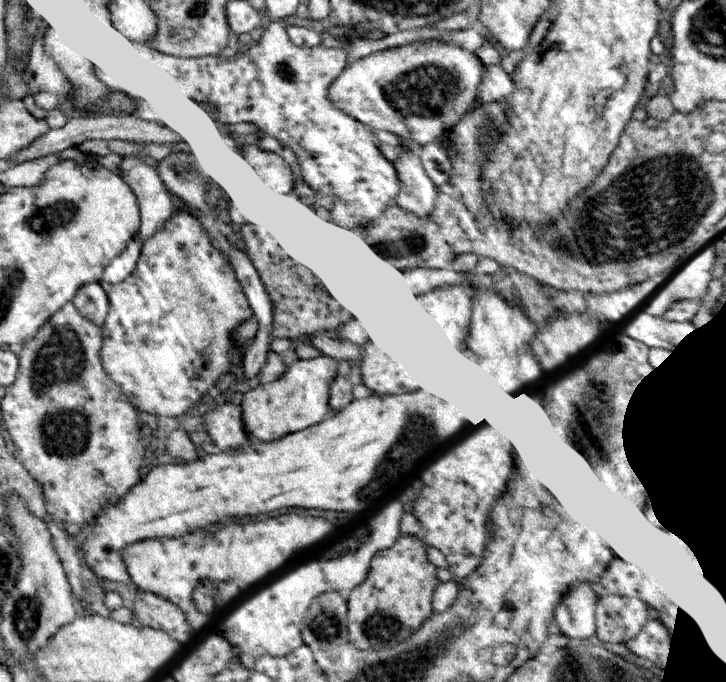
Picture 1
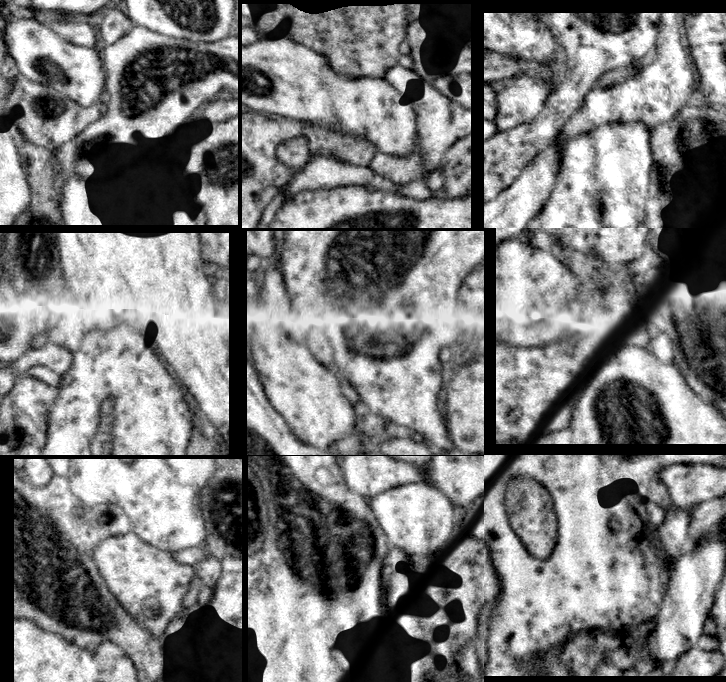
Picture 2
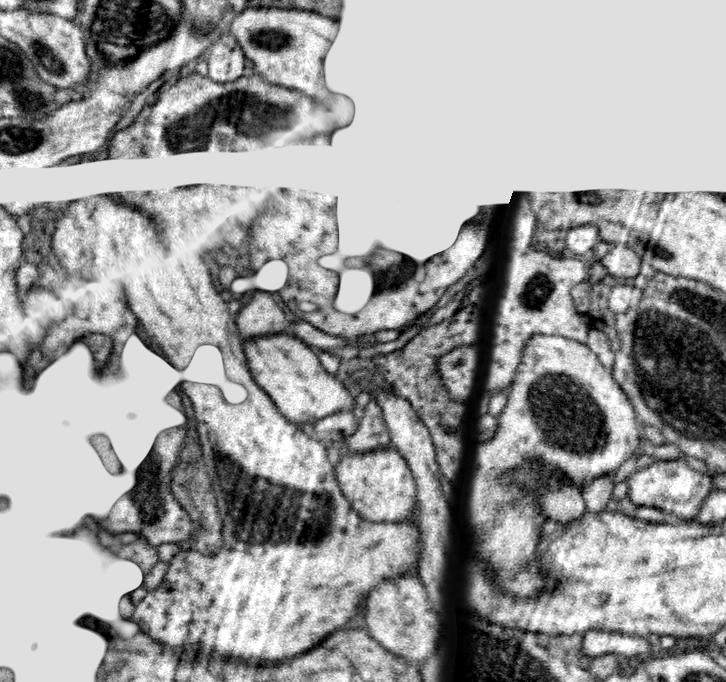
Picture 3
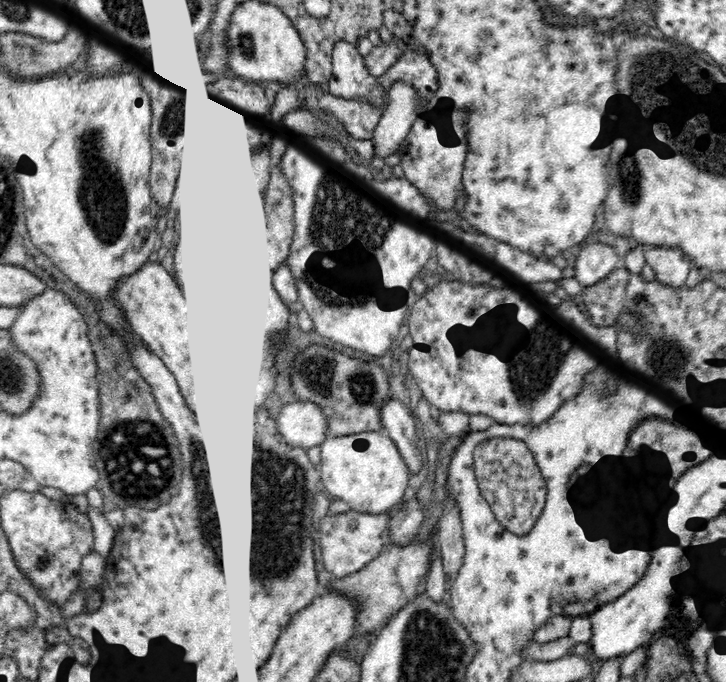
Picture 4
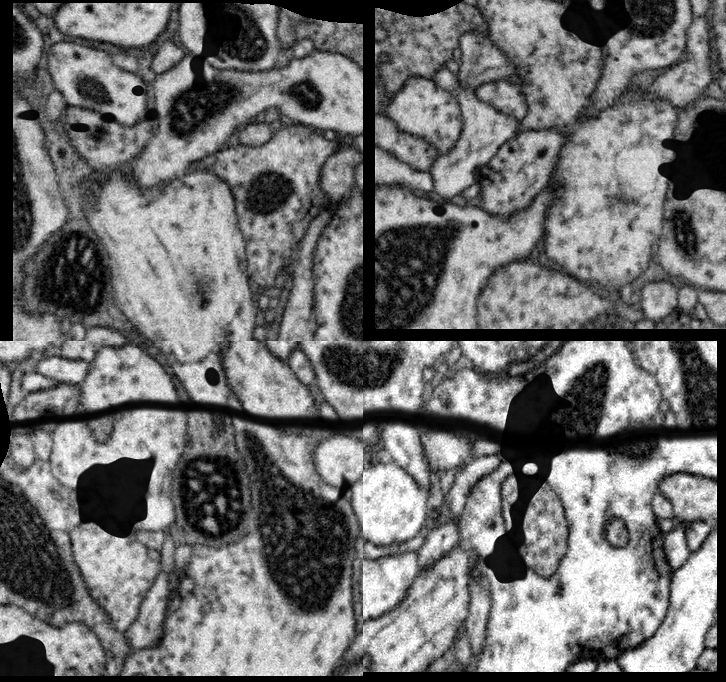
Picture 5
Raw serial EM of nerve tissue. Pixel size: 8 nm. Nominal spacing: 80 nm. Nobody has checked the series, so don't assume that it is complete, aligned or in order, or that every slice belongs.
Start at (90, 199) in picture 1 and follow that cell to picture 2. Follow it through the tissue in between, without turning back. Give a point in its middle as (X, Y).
(155, 82)

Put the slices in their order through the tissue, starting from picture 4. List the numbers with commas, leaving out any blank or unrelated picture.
4, 5, 2, 3, 1

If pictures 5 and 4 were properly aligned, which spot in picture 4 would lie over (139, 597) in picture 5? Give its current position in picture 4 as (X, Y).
(76, 564)

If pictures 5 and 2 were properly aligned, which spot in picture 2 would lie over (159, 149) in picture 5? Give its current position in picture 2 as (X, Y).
(113, 123)

